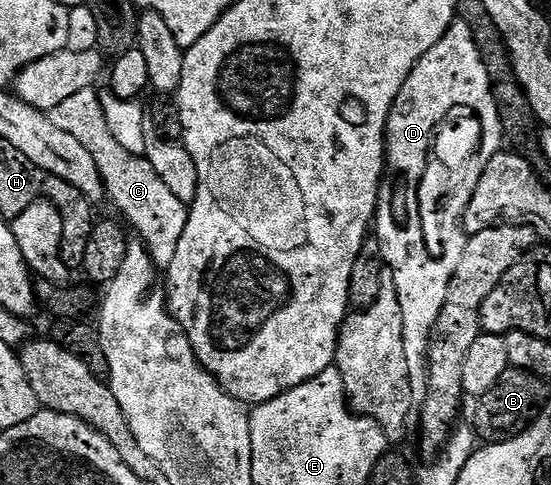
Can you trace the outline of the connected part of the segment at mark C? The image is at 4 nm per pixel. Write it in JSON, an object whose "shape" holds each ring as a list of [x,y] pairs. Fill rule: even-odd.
{"shape":[[[91,87],[87,90],[79,90],[79,94],[67,98],[67,102],[55,106],[48,115],[51,122],[55,122],[55,126],[59,126],[59,130],[71,134],[91,154],[91,158],[95,160],[95,166],[99,166],[101,179],[105,182],[106,197],[110,201],[113,199],[118,210],[133,223],[134,230],[141,235],[138,236],[140,243],[149,249],[149,256],[157,269],[168,270],[175,258],[175,250],[179,250],[179,238],[183,238],[189,208],[179,198],[175,198],[175,194],[171,194],[171,189],[163,182],[163,178],[159,178],[159,174],[155,174],[149,160],[146,160],[144,156],[131,154],[129,150],[123,150],[123,146],[119,146],[119,138],[115,138],[115,134],[111,134],[111,126],[107,126],[107,118],[101,105],[98,89]]]}

